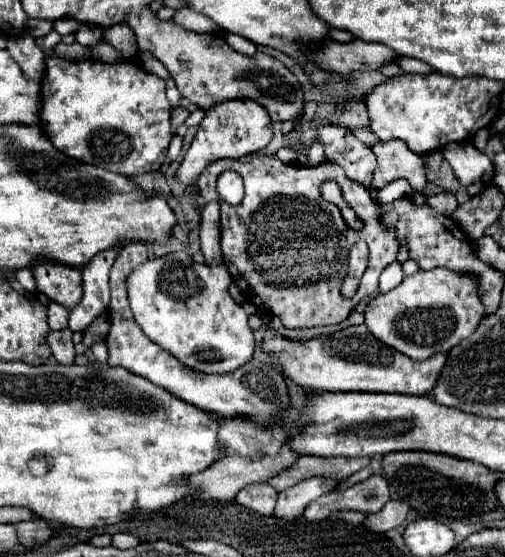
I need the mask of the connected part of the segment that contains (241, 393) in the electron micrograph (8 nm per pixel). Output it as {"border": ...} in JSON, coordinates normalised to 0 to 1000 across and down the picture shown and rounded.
{"border":[[[283,434],[248,438],[248,445],[240,449],[240,456],[232,460],[232,467],[220,481],[220,503],[216,503],[216,513],[220,513],[220,553],[216,553],[220,592],[208,610],[212,628],[216,628],[212,654],[224,661],[240,657],[263,671],[275,671],[275,675],[291,679],[295,686],[303,686],[307,693],[335,700],[335,707],[406,736],[406,740],[442,743],[442,747],[481,743],[481,747],[501,750],[509,761],[529,761],[533,754],[545,754],[549,743],[556,750],[568,740],[568,732],[576,729],[576,715],[572,715],[564,679],[556,675],[552,661],[541,657],[537,650],[493,646],[485,657],[461,664],[461,671],[430,671],[430,675],[426,671],[390,671],[390,664],[374,664],[374,657],[358,657],[358,650],[350,650],[350,643],[343,643],[343,636],[335,636],[331,628],[319,628],[319,621],[311,621],[307,614],[287,607],[283,592],[271,585],[271,578],[259,564],[251,528],[248,528],[248,499],[263,481],[283,474],[291,463],[295,463],[295,456],[291,456],[291,442]]]}

